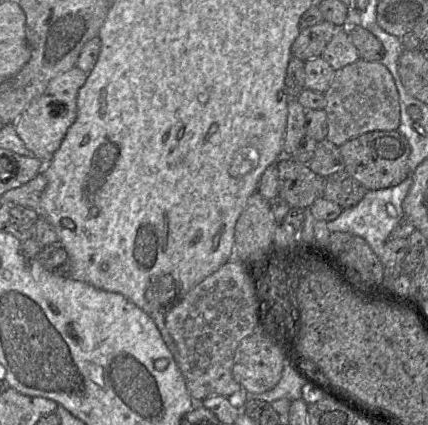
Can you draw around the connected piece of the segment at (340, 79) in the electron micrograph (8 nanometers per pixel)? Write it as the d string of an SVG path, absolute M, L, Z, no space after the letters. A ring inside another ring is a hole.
M359 59L337 70L324 95L328 126L326 139L338 147L365 133L393 131L400 125L398 90L392 74L381 62Z

